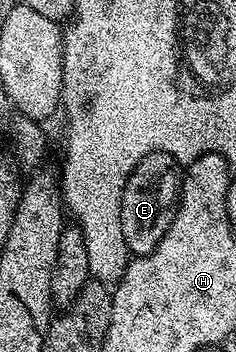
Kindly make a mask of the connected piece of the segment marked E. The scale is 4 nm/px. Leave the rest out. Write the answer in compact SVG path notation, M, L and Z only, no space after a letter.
M150 151L141 161L135 163L133 173L125 181L125 189L121 193L121 237L125 237L125 245L132 256L148 255L165 237L167 226L171 224L171 216L179 202L181 186L181 165L175 156L164 151Z

